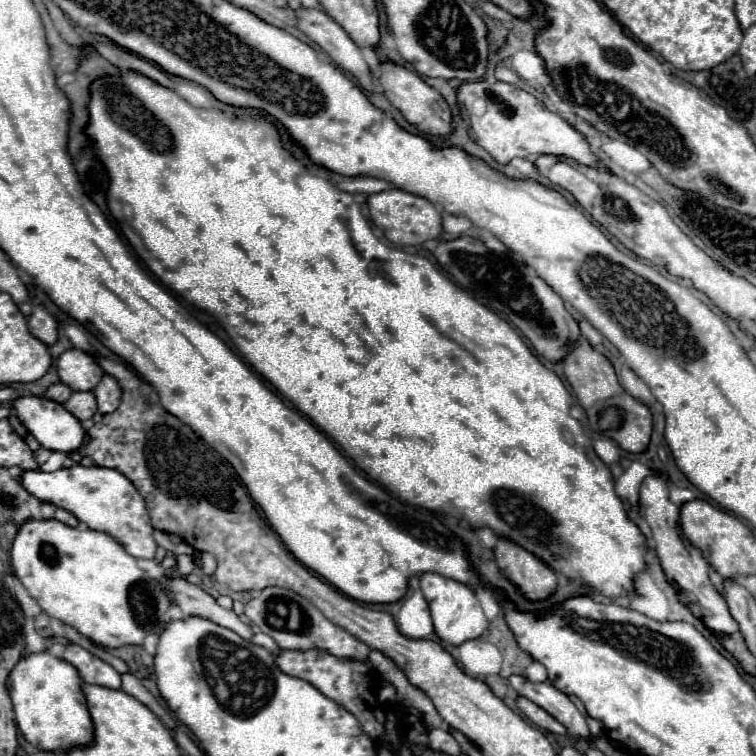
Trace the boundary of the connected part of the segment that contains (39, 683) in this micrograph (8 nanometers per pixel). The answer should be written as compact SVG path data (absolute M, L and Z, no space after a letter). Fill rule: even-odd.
M51 653L23 657L9 675L15 721L23 737L39 751L69 753L73 747L87 747L93 741L93 721L81 689L81 675L73 665Z

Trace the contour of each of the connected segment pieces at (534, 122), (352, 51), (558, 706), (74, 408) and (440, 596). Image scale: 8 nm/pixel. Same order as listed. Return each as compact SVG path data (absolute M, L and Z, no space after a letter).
M465 81L457 87L457 99L465 105L471 123L471 137L481 145L497 163L505 165L513 157L529 159L531 155L565 155L583 165L593 167L597 157L591 153L587 139L573 129L565 119L545 109L545 105L523 89L509 83L487 83L487 81Z
M297 7L293 15L297 19L297 29L303 31L315 45L319 45L337 67L353 73L367 91L375 89L369 65L341 25L337 25L325 11L319 9Z
M511 675L509 685L521 695L545 709L549 715L553 715L559 723L563 723L569 729L569 735L575 739L589 737L589 727L585 717L575 709L575 705L569 701L565 693L555 689L551 683L533 683L523 675Z
M71 393L69 401L63 405L69 413L73 413L79 421L87 421L97 413L97 401L93 393Z
M421 573L419 583L421 583L421 591L429 603L429 609L431 609L435 633L439 635L441 641L445 641L449 645L461 645L469 639L481 637L483 631L489 627L489 621L485 619L483 609L469 585L459 583L455 579L447 579L437 573Z

